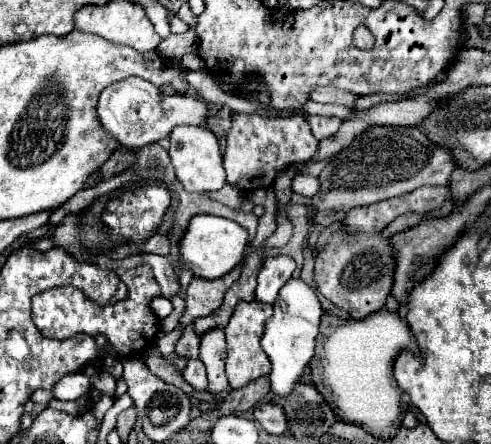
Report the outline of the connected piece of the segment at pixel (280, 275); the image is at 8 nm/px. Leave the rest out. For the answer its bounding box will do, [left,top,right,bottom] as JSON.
[256,256,294,304]

